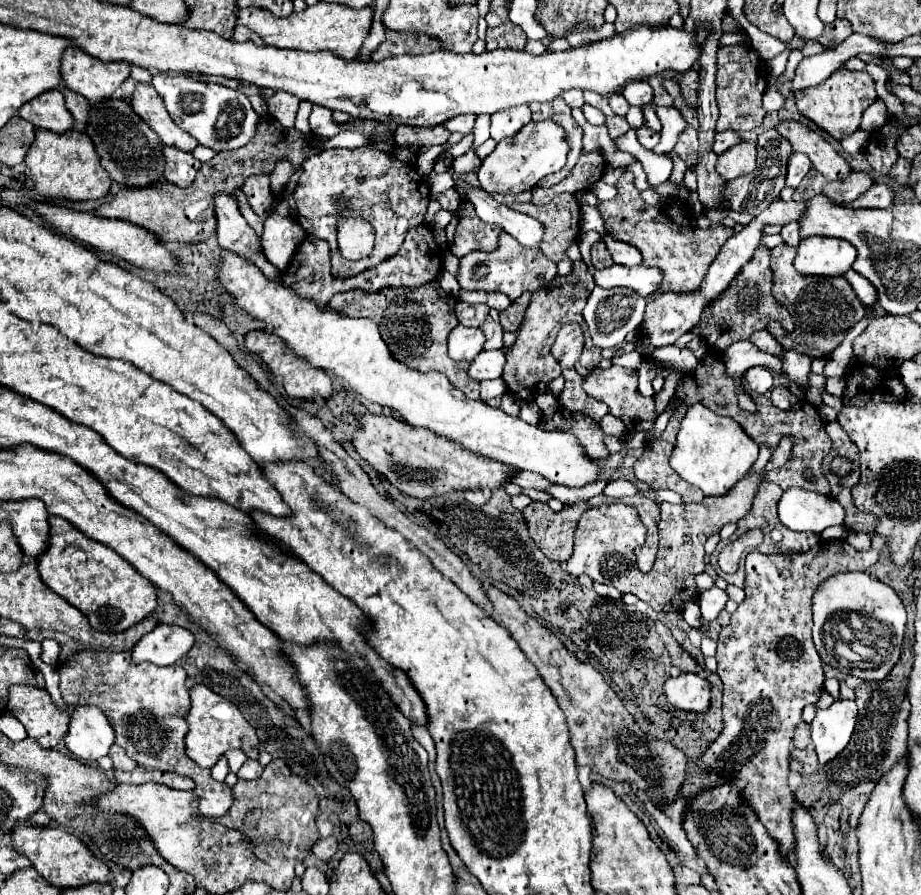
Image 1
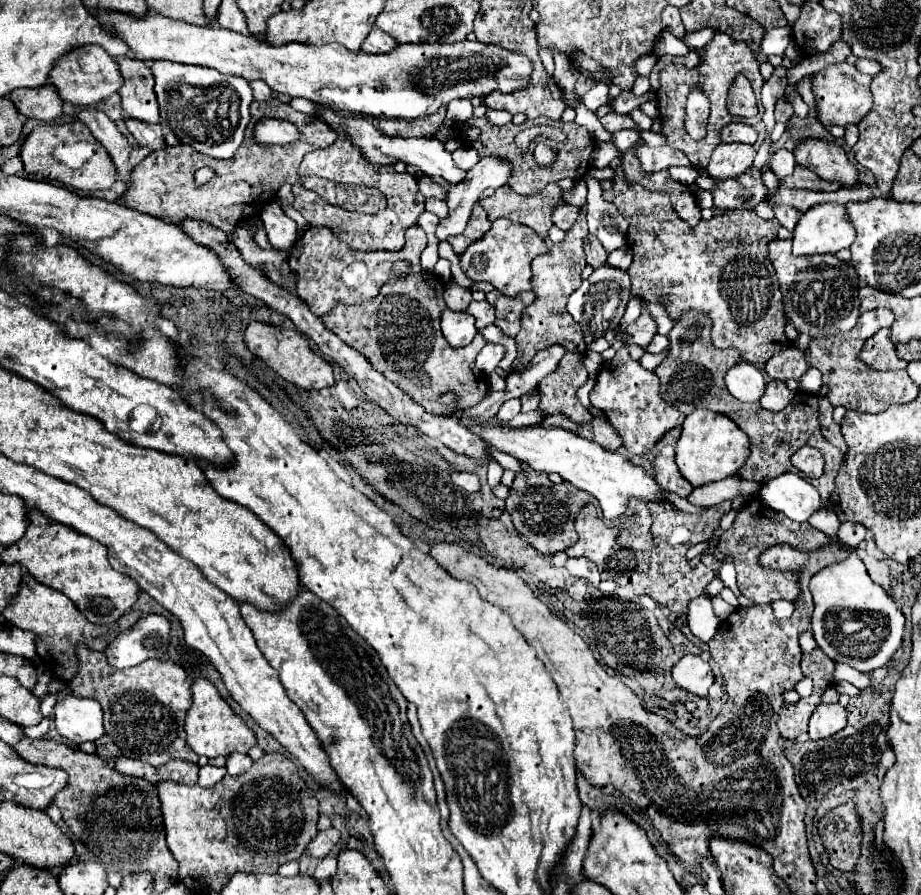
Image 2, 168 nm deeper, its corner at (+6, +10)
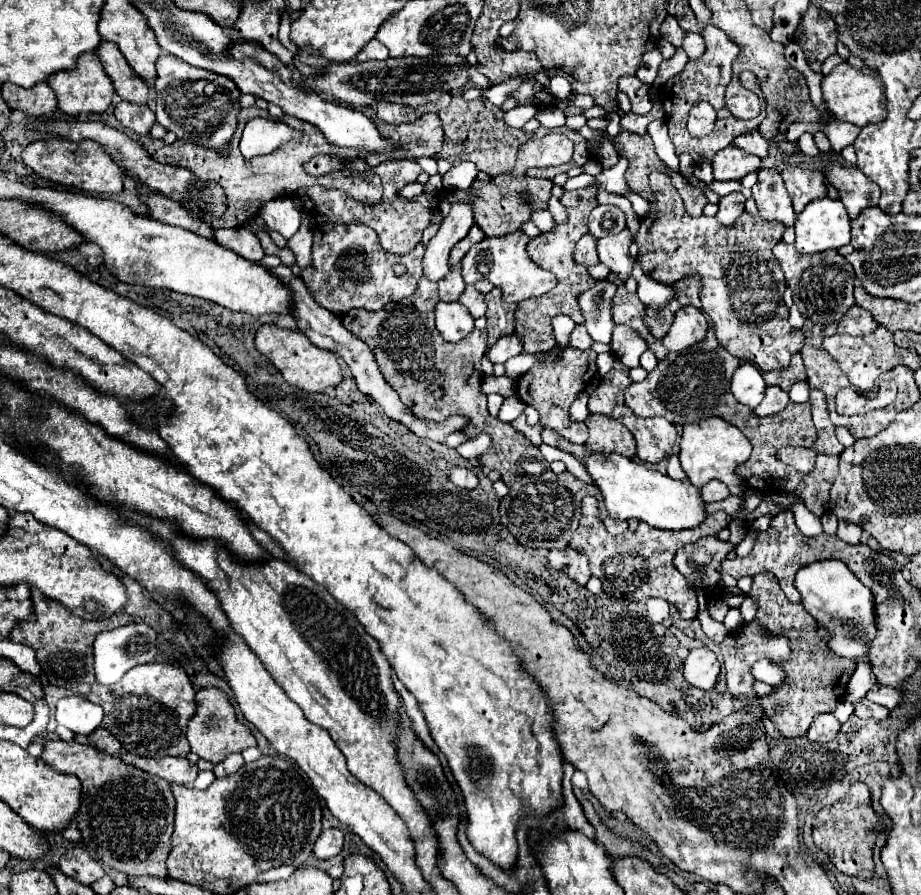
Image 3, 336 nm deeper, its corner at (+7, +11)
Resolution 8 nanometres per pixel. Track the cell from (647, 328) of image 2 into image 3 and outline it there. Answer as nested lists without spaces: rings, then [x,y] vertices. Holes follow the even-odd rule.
[[[614,326],[612,342],[610,342],[612,354],[626,364],[628,368],[640,366],[640,356],[646,350],[646,342],[628,326]]]

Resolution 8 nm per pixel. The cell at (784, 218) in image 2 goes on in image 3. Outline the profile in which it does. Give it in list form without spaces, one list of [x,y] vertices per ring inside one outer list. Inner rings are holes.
[[[760,170],[752,194],[758,204],[758,214],[764,220],[776,220],[784,226],[794,226],[796,214],[792,210],[792,202],[784,188],[782,176],[776,170]]]

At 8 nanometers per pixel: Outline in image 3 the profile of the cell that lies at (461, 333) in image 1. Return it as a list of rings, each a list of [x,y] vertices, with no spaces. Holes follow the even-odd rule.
[[[460,302],[436,304],[436,330],[448,342],[458,342],[474,330],[474,318]]]

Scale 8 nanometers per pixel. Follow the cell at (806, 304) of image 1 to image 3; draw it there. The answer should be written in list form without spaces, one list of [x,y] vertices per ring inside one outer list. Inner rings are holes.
[[[778,242],[774,246],[774,256],[786,274],[786,282],[792,288],[794,302],[798,304],[804,318],[810,318],[812,322],[828,324],[828,322],[840,320],[854,306],[854,296],[852,296],[854,270],[848,264],[848,260],[844,256],[840,256],[838,252],[828,250],[828,252],[804,256],[804,254],[796,252],[794,244]]]

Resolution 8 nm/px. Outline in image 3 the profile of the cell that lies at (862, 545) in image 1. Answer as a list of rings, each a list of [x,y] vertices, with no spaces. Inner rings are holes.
[[[840,522],[840,524],[838,524],[836,536],[838,536],[840,540],[848,542],[848,544],[858,544],[858,542],[860,542],[860,534],[862,534],[862,530],[860,530],[856,524],[852,524],[852,522]]]

